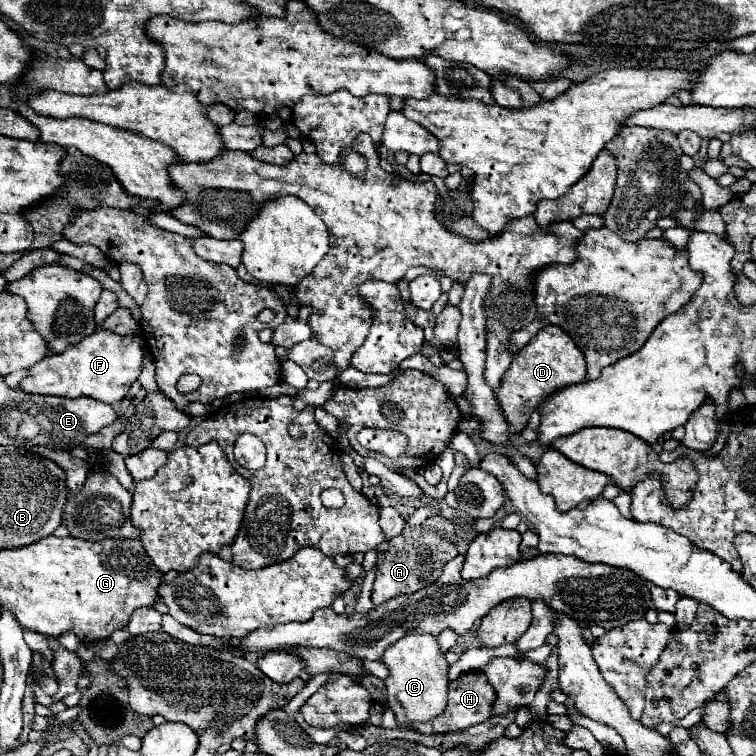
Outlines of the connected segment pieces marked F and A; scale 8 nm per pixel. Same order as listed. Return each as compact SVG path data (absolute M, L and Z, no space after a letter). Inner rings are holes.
M97 330L85 342L69 346L65 354L43 358L31 366L31 374L21 382L27 394L63 396L63 398L95 398L105 404L121 402L127 396L129 386L139 378L143 366L143 344L139 336L117 336L109 330Z
M405 524L403 532L389 540L389 550L379 552L377 560L377 578L373 584L373 604L379 606L399 594L411 594L425 586L431 586L441 578L443 568L449 560L457 556L457 546L447 532L427 528L427 526L409 526Z

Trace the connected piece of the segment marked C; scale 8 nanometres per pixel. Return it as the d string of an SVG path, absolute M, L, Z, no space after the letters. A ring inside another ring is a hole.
M407 634L387 648L383 662L389 668L389 676L385 680L389 692L387 706L393 710L399 724L429 722L445 710L449 664L445 660L445 654L437 646L437 638L433 638L431 634Z

